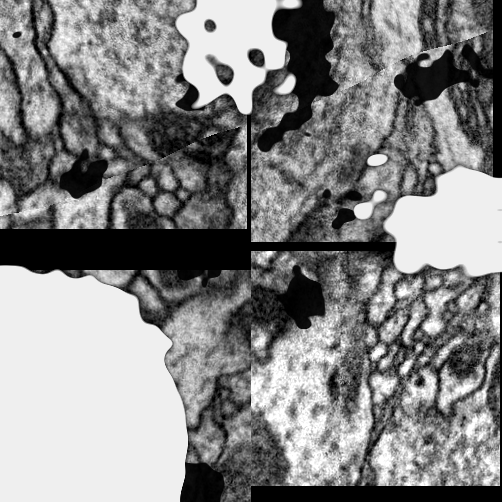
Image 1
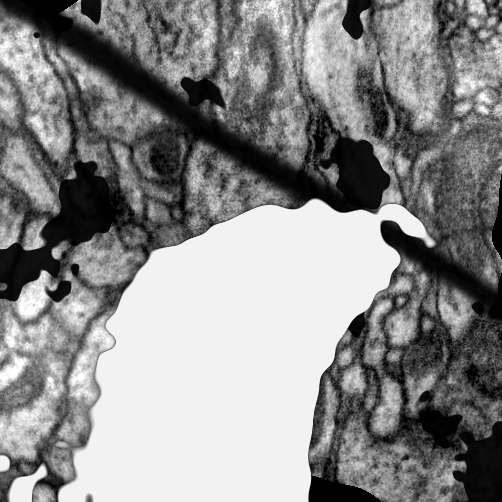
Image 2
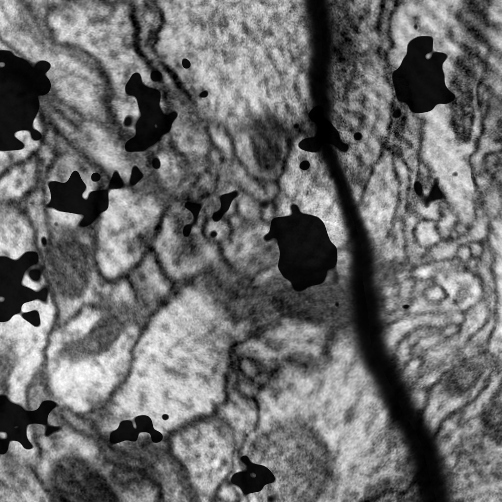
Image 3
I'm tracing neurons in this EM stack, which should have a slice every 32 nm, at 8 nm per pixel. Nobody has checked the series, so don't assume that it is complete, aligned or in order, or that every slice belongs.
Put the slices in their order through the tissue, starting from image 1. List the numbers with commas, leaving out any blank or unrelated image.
1, 3, 2

